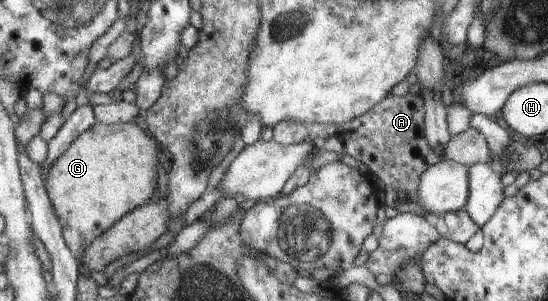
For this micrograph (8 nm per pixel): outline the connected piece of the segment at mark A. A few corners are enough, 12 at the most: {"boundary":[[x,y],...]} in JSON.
{"boundary":[[421,94],[387,96],[342,124],[308,124],[315,148],[348,154],[384,207],[425,217],[420,175],[442,159]]}

